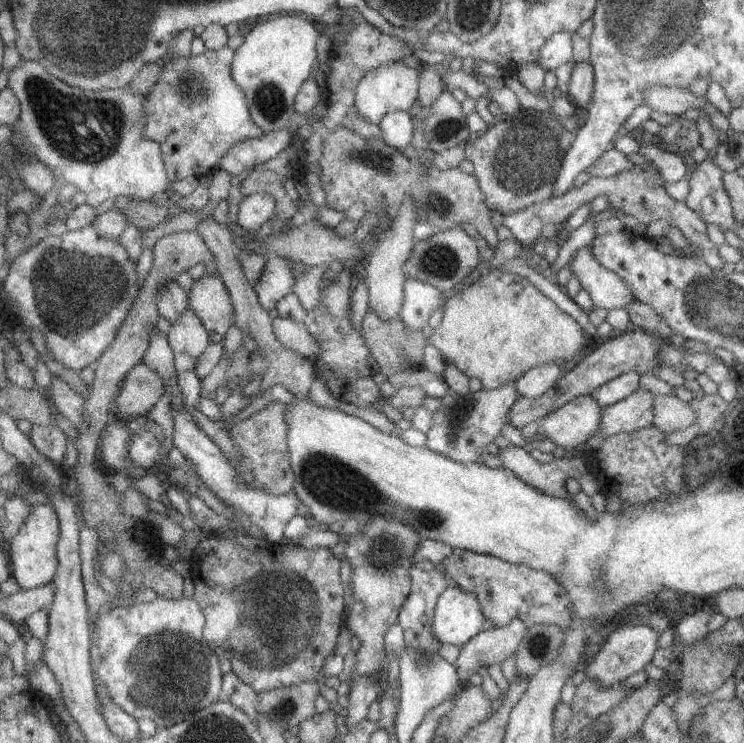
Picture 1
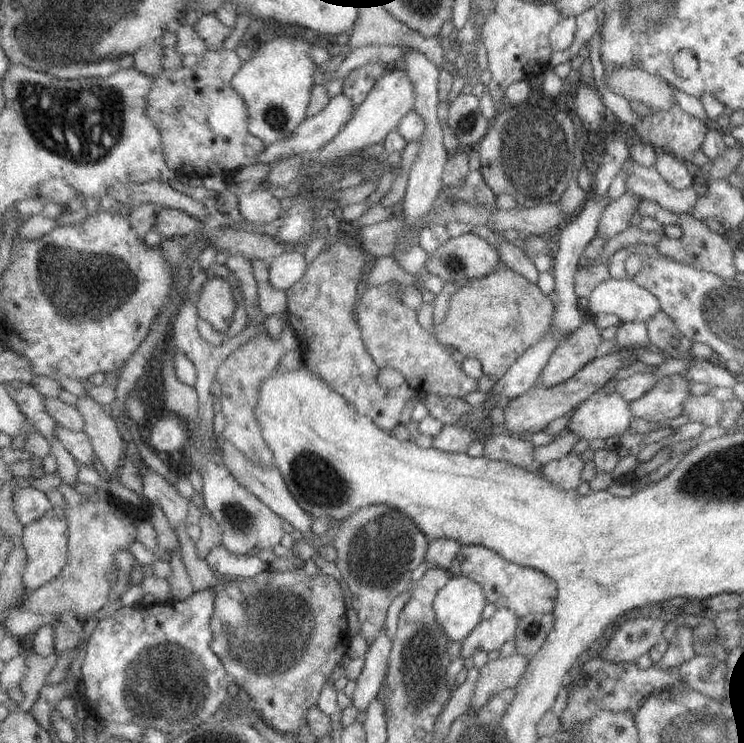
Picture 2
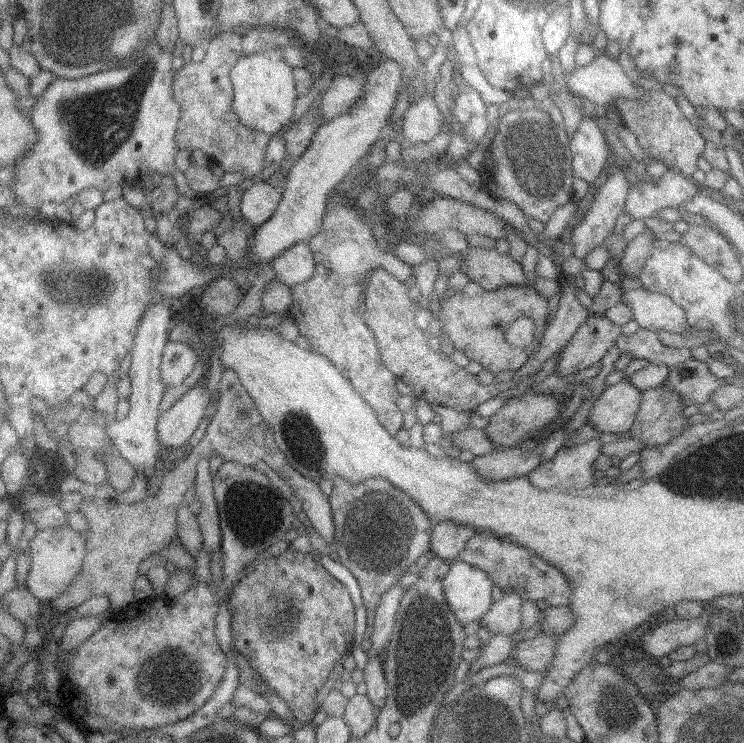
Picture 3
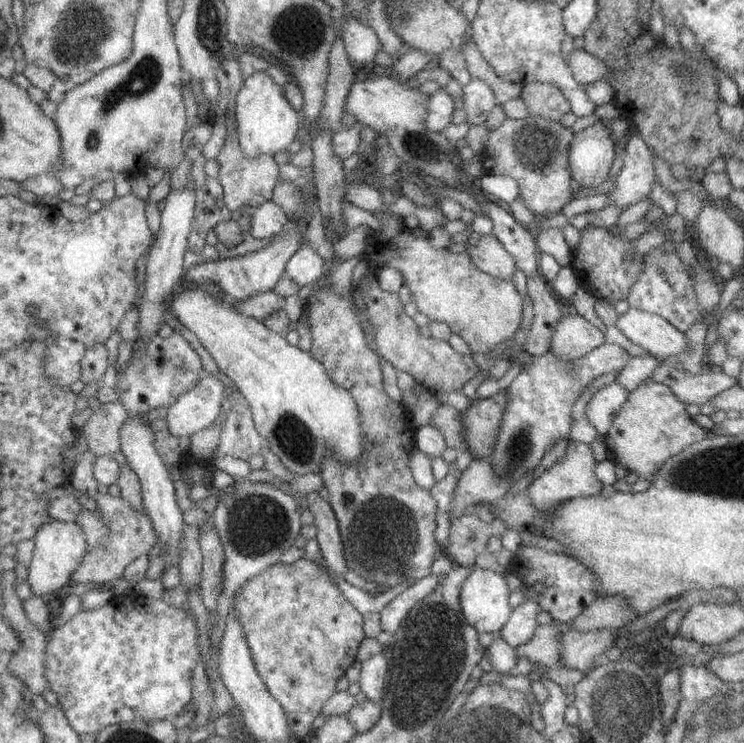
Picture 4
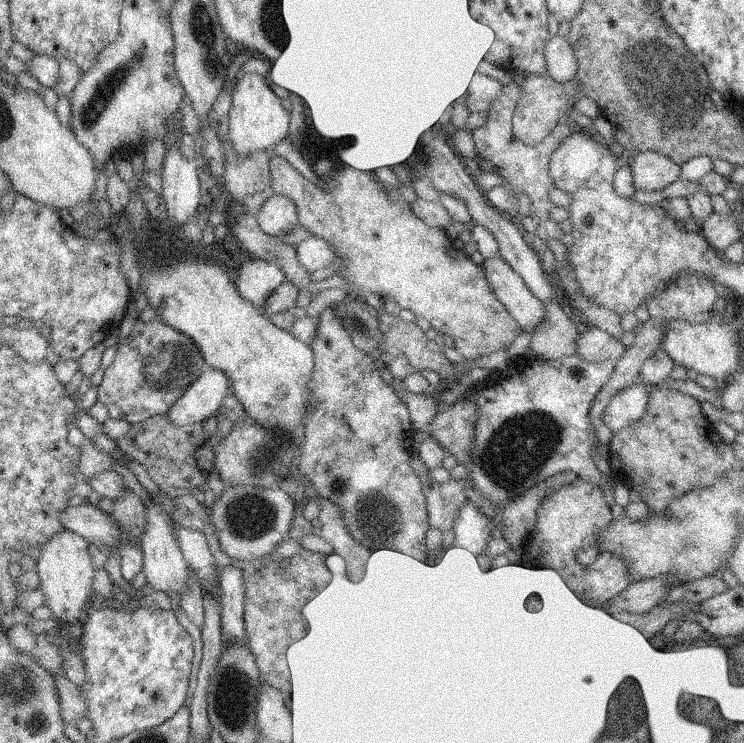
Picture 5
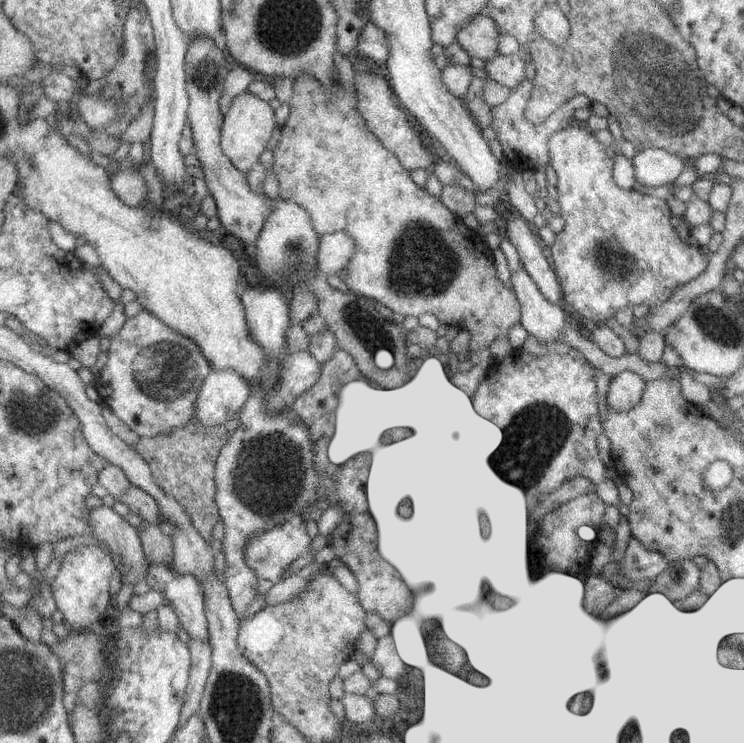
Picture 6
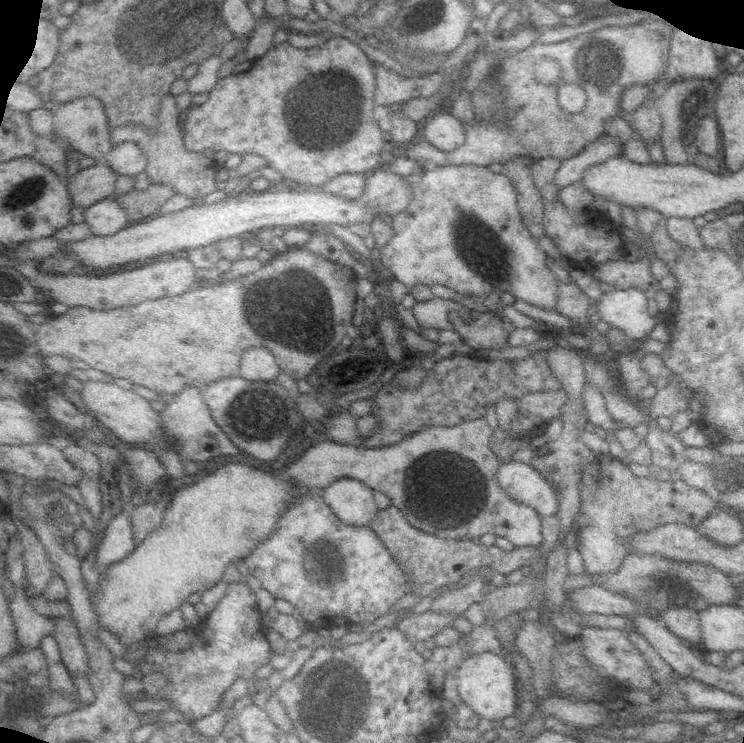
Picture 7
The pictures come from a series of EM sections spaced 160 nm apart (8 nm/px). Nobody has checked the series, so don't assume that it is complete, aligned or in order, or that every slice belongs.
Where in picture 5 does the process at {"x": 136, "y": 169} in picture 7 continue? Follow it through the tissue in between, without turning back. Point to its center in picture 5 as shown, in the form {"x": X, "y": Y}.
{"x": 483, "y": 91}

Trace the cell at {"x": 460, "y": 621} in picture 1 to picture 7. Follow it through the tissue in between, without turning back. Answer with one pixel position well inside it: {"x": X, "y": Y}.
{"x": 626, "y": 308}

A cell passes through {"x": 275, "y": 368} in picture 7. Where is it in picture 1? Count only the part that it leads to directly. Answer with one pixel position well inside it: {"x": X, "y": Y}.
{"x": 277, "y": 282}

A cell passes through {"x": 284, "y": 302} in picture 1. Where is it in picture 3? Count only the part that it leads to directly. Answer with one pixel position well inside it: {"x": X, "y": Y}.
{"x": 329, "y": 311}

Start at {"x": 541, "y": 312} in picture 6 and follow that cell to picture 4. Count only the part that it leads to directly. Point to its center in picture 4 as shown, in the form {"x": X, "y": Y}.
{"x": 488, "y": 253}

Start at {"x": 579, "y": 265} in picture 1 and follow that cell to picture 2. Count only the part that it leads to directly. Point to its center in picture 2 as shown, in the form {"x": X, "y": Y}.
{"x": 631, "y": 303}

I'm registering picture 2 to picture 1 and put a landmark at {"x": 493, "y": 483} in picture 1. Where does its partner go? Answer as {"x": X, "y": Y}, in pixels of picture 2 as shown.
{"x": 492, "y": 478}

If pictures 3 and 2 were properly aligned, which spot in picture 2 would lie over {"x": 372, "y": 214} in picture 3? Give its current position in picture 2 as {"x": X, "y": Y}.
{"x": 374, "y": 215}

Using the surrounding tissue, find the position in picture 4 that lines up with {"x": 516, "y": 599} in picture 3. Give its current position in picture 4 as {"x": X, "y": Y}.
{"x": 524, "y": 608}

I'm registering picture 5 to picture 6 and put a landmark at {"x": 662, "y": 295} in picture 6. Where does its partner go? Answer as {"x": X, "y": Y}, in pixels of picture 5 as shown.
{"x": 673, "y": 301}

